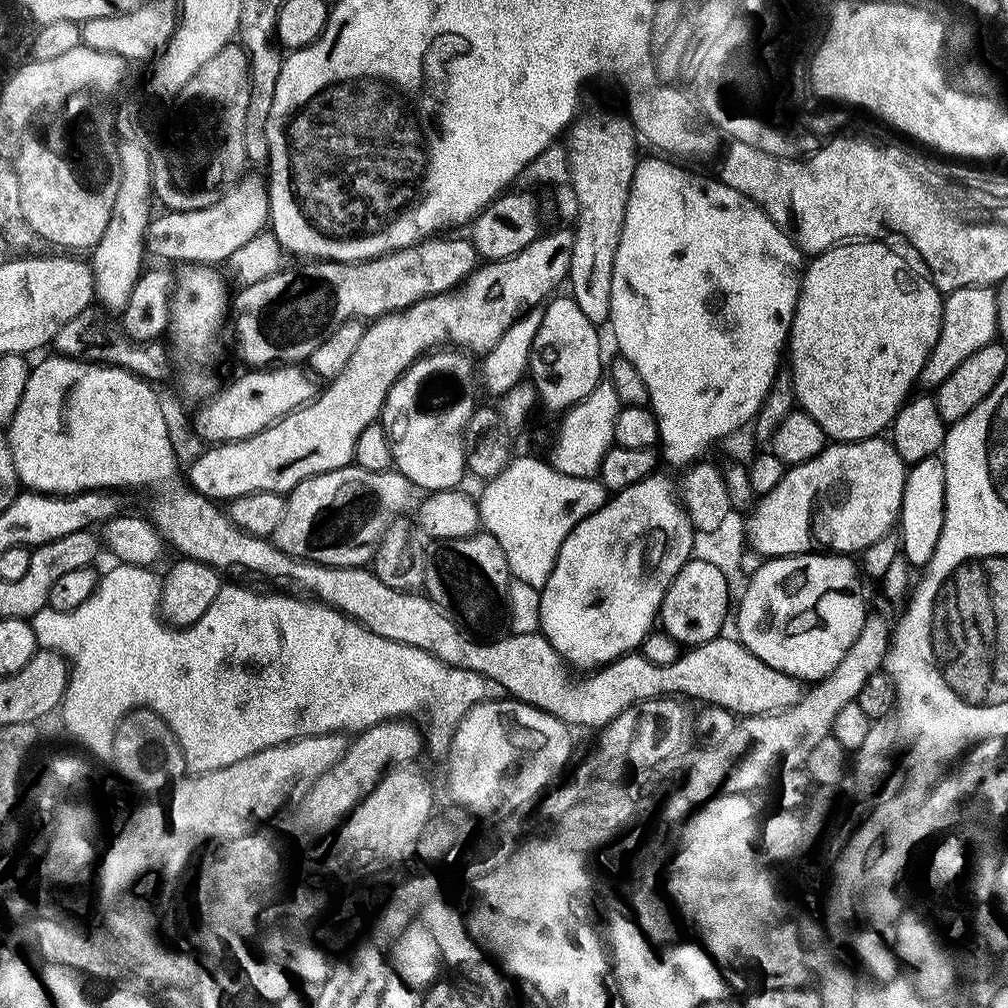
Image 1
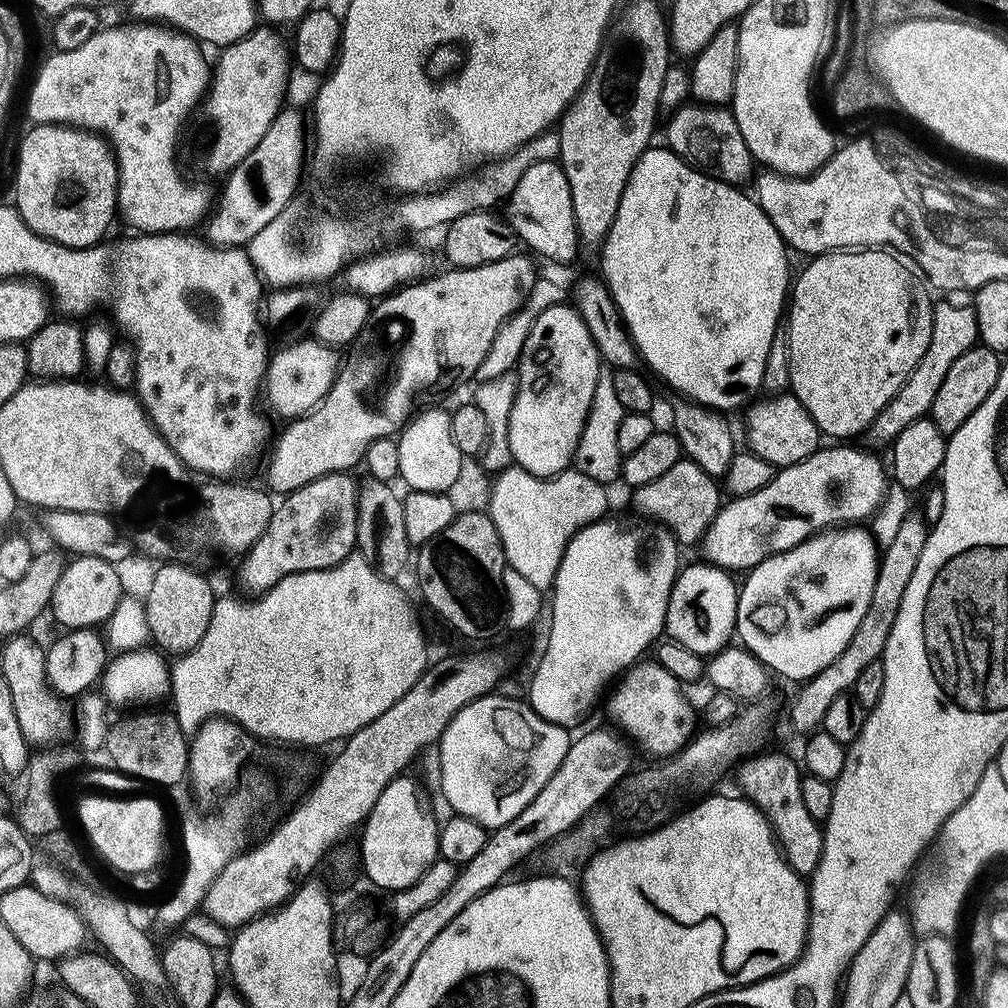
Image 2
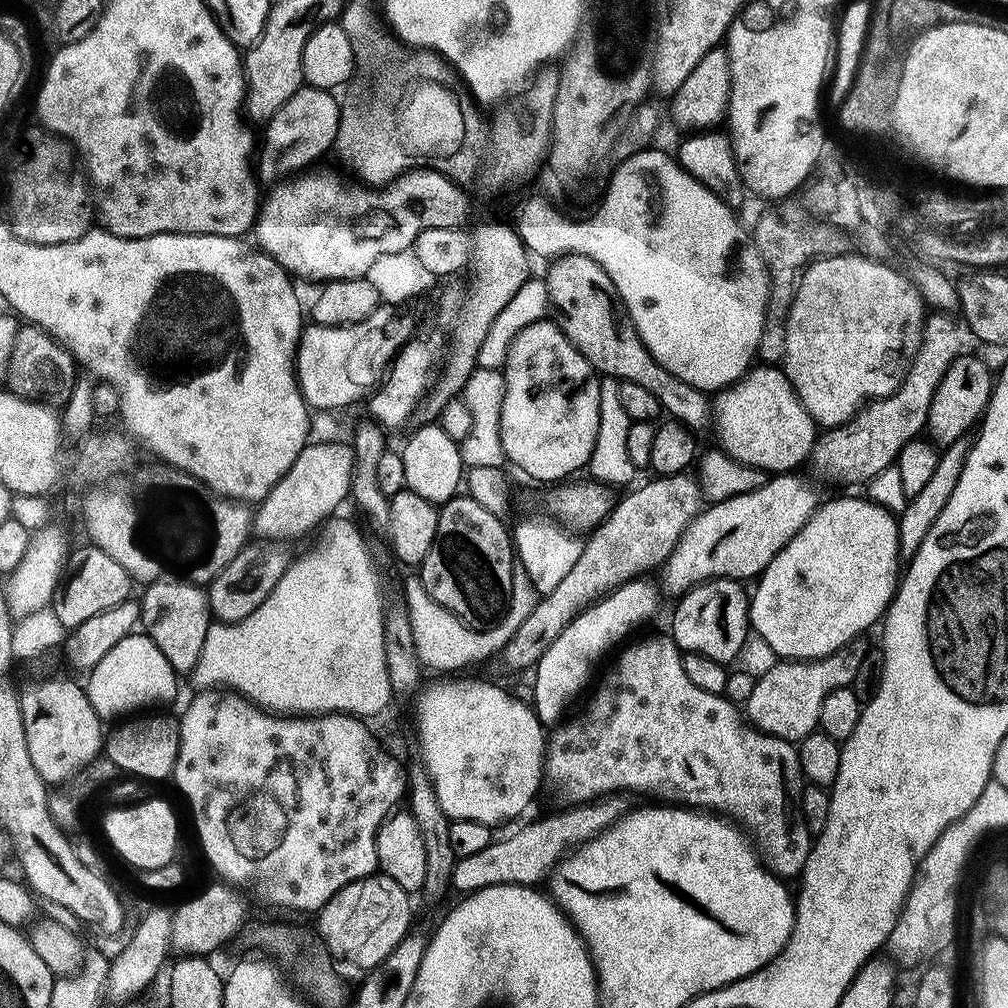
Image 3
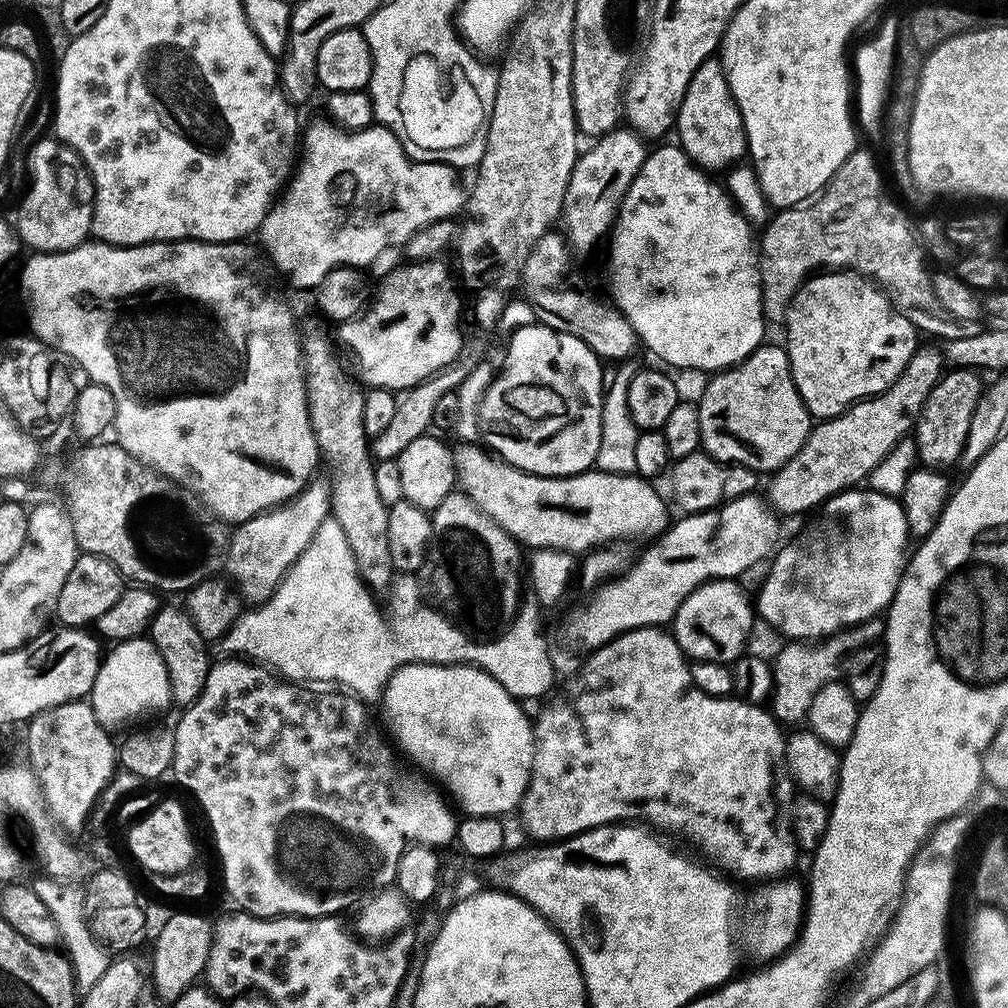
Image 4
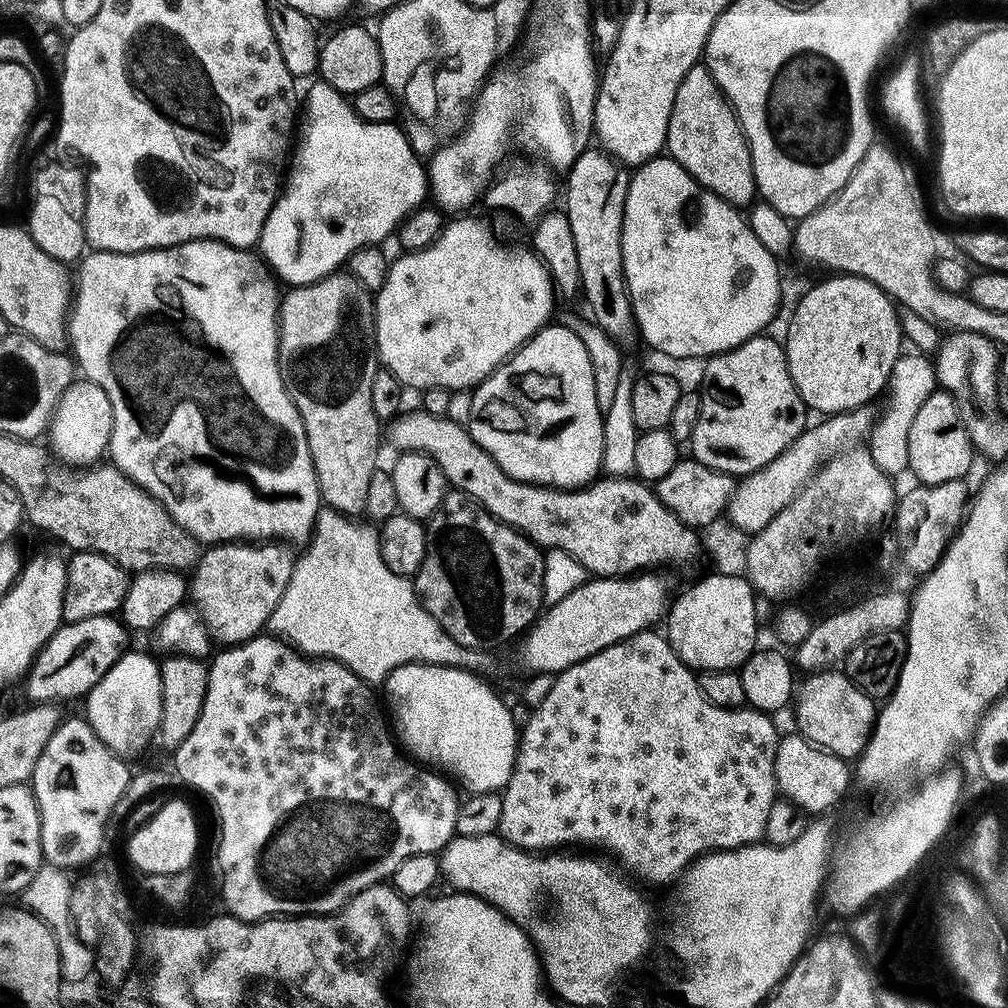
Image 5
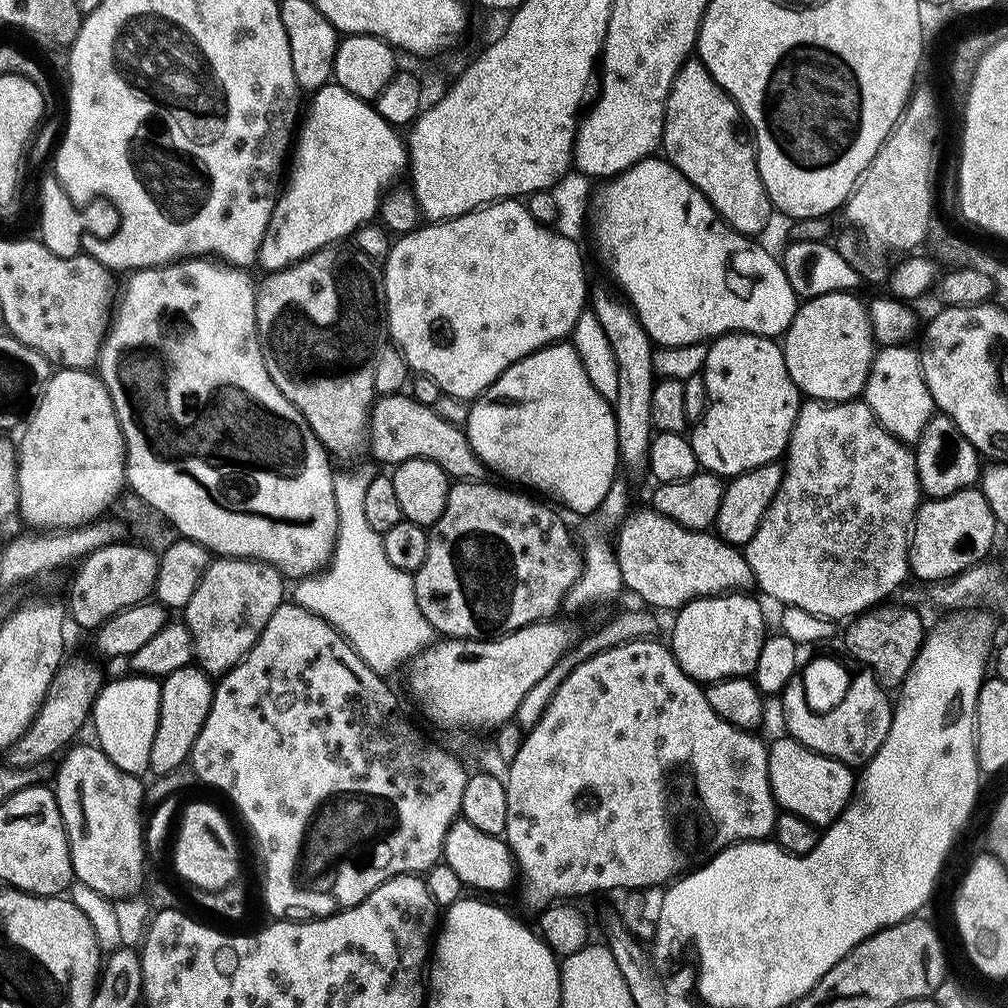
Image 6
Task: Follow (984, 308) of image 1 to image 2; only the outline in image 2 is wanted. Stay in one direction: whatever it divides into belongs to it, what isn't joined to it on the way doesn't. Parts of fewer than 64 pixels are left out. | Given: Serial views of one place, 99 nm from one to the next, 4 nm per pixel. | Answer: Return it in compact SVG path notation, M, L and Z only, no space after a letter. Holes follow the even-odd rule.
M948 298L941 300L944 300L941 304L936 302L932 306L932 329L930 330L932 340L928 343L926 354L922 354L918 366L910 374L902 390L898 390L894 399L880 411L878 418L874 418L874 422L868 427L866 439L872 444L891 445L892 440L898 438L898 434L902 434L906 426L910 426L910 422L925 419L931 413L934 398L938 394L938 386L942 386L950 366L954 366L954 362L957 358L962 358L966 350L977 347L980 331L975 307L968 305L967 308L964 304L951 304L948 301L951 299Z

